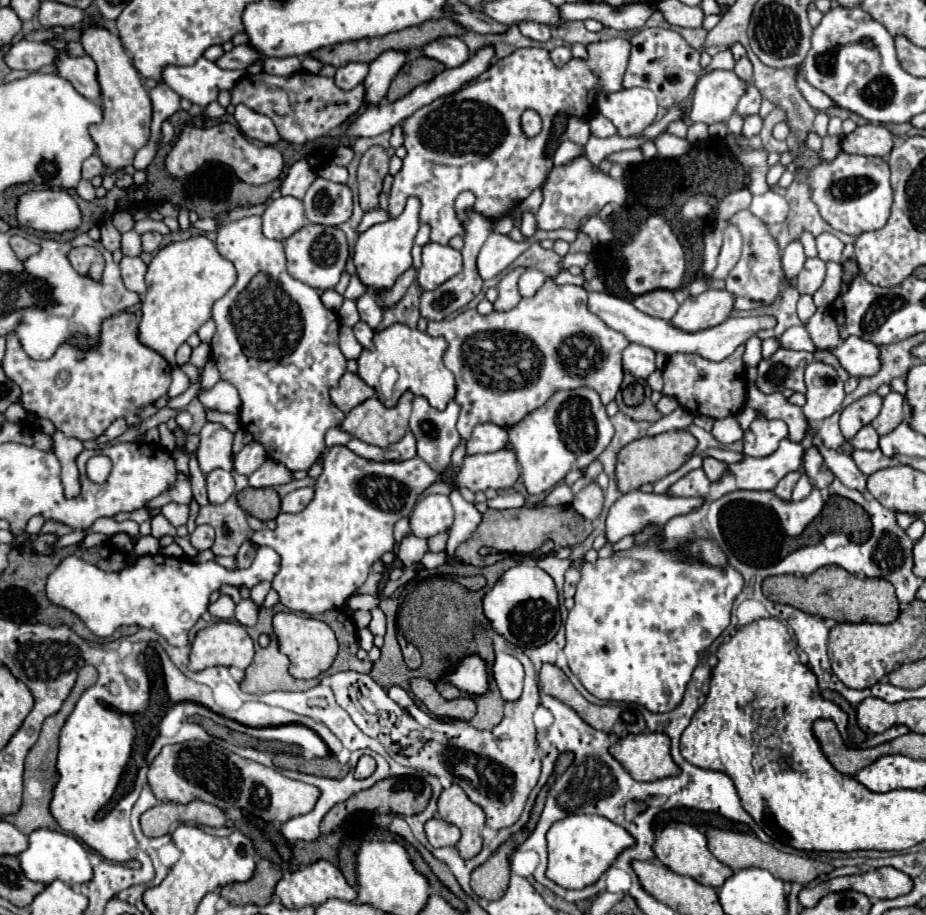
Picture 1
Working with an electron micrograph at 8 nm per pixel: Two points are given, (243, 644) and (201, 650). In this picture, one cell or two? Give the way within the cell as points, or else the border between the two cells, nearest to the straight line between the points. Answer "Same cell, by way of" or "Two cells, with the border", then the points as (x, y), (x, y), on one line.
Same cell, by way of (223, 644)

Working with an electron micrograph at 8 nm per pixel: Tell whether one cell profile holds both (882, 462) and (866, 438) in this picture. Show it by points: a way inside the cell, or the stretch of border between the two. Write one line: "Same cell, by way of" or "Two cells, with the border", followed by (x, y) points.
Two cells, with the border (854, 448), (856, 448), (856, 450), (863, 451), (874, 451), (879, 449)

